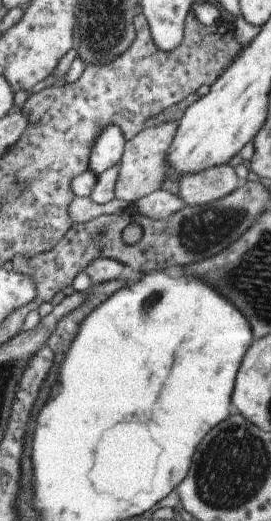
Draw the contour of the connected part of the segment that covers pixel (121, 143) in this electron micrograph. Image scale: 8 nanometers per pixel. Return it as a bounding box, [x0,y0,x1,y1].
[91,125,128,177]

